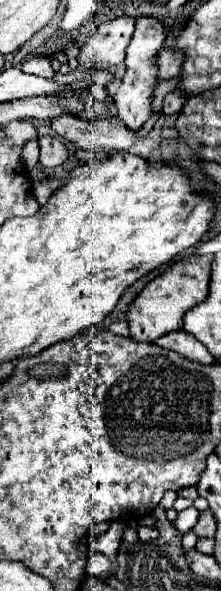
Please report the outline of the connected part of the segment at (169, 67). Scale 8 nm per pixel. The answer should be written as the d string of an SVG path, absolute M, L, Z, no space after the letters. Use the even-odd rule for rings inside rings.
M161 49L157 53L157 83L171 79L175 75L179 75L181 69L181 55L177 55L173 49Z

